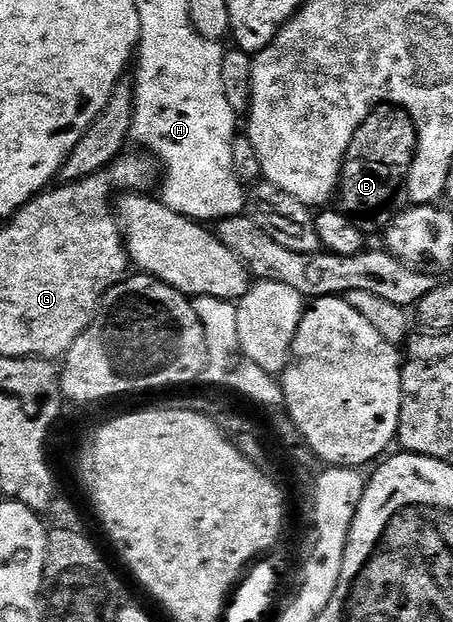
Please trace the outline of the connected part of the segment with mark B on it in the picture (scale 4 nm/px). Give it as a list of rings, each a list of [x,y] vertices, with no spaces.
[[[392,103],[377,104],[369,113],[369,117],[361,121],[357,133],[353,133],[353,141],[349,141],[349,149],[343,158],[343,171],[339,174],[337,209],[342,215],[355,222],[363,230],[364,236],[371,237],[374,231],[386,232],[390,227],[392,219],[401,207],[398,195],[401,195],[404,190],[411,162],[415,160],[416,149],[417,133],[413,125],[413,117],[409,117],[405,108]]]

